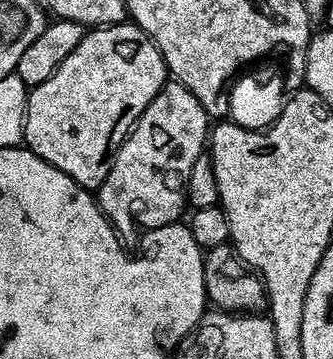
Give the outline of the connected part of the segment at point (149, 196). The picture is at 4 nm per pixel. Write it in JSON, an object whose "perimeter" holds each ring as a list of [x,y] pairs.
{"perimeter":[[[167,81],[134,122],[126,140],[113,152],[108,177],[96,188],[98,208],[119,236],[154,231],[183,218],[182,210],[188,207],[185,192],[188,177],[207,143],[206,110],[184,85]]]}

